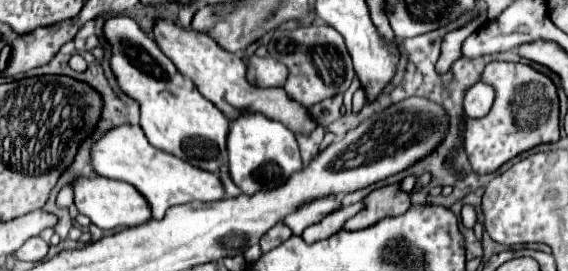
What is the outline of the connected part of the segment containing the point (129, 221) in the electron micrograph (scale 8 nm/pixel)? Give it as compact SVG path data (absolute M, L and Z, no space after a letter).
M76 176L68 184L74 188L74 206L78 208L78 212L88 216L90 222L102 230L138 226L138 224L144 224L146 220L150 220L150 208L142 200L142 194L136 192L136 188L126 182L100 178L100 176L94 176L94 178Z

